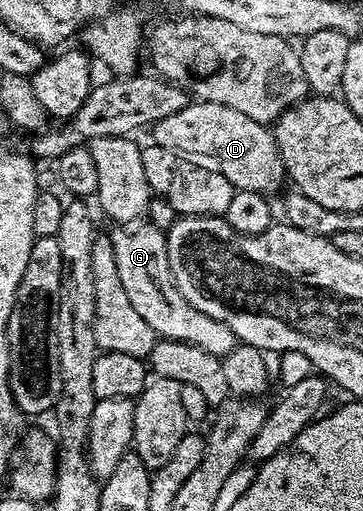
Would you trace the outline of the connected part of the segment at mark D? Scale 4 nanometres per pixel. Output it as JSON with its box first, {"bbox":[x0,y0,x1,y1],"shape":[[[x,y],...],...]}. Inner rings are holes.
{"bbox":[154,102,285,197],"shape":[[[188,102],[181,113],[154,124],[154,131],[154,146],[170,147],[185,161],[193,161],[193,165],[221,172],[240,191],[256,191],[271,197],[285,183],[283,159],[274,134],[264,124],[249,121],[249,117],[225,105]]]}

